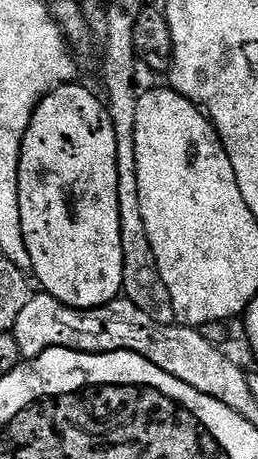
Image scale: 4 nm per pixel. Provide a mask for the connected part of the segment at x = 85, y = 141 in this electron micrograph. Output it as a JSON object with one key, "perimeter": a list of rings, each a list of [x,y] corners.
{"perimeter":[[[74,81],[74,82],[71,82],[71,83],[64,83],[64,85],[63,85],[63,86],[61,86],[61,87],[57,87],[57,88],[55,88],[55,89],[54,89],[54,91],[50,91],[50,92],[49,92],[49,94],[48,94],[48,95],[45,95],[45,96],[44,96],[44,97],[42,97],[42,99],[41,99],[41,104],[40,104],[40,105],[39,105],[39,106],[37,106],[37,108],[36,108],[36,109],[35,109],[35,113],[34,113],[34,114],[33,114],[33,116],[32,116],[32,117],[31,117],[31,125],[30,125],[30,126],[29,126],[29,128],[28,128],[28,129],[27,129],[27,133],[26,133],[26,134],[25,134],[25,136],[24,136],[24,137],[23,137],[23,145],[22,145],[22,146],[21,146],[21,156],[20,156],[20,157],[19,157],[19,165],[18,165],[18,166],[17,166],[17,188],[18,188],[18,189],[19,189],[19,221],[20,221],[20,222],[21,222],[21,236],[22,236],[22,237],[23,237],[23,241],[24,241],[24,242],[25,242],[25,244],[26,244],[26,245],[27,245],[27,253],[28,253],[28,254],[29,254],[29,261],[30,261],[30,264],[31,264],[31,271],[32,271],[32,274],[33,274],[33,275],[34,275],[34,276],[35,276],[35,279],[36,279],[36,275],[35,275],[35,274],[37,274],[37,279],[38,279],[38,281],[39,281],[39,282],[41,282],[41,283],[42,283],[42,285],[43,285],[43,286],[45,286],[45,287],[42,287],[42,288],[43,288],[43,291],[44,291],[44,294],[47,294],[47,295],[53,295],[53,296],[55,296],[55,297],[56,297],[56,299],[57,299],[57,300],[58,300],[58,301],[59,301],[59,302],[60,302],[60,303],[65,303],[65,304],[67,304],[67,306],[68,306],[68,307],[79,307],[79,308],[82,308],[82,309],[88,309],[88,308],[90,308],[90,307],[101,307],[101,306],[102,306],[102,305],[103,305],[103,304],[105,304],[105,303],[109,303],[109,302],[110,302],[110,301],[111,301],[111,300],[113,300],[113,299],[115,299],[115,298],[118,298],[118,296],[120,296],[120,295],[121,295],[121,294],[122,294],[122,287],[123,287],[123,285],[124,285],[124,255],[123,255],[123,243],[122,243],[122,242],[121,242],[121,240],[120,240],[120,207],[119,207],[119,170],[117,170],[117,168],[116,168],[116,135],[115,135],[115,125],[113,125],[113,124],[112,124],[112,117],[111,117],[111,116],[109,116],[109,109],[108,109],[108,106],[106,106],[106,104],[105,104],[105,103],[104,103],[104,102],[102,102],[102,100],[101,100],[101,103],[100,103],[100,101],[99,101],[99,100],[97,100],[97,99],[96,99],[96,97],[95,97],[95,96],[93,96],[93,95],[92,95],[92,93],[91,93],[91,92],[89,92],[89,91],[88,91],[88,89],[87,89],[87,88],[85,88],[85,87],[80,87],[80,85],[79,85],[79,84],[80,84],[80,82],[77,82],[77,81]]]}

